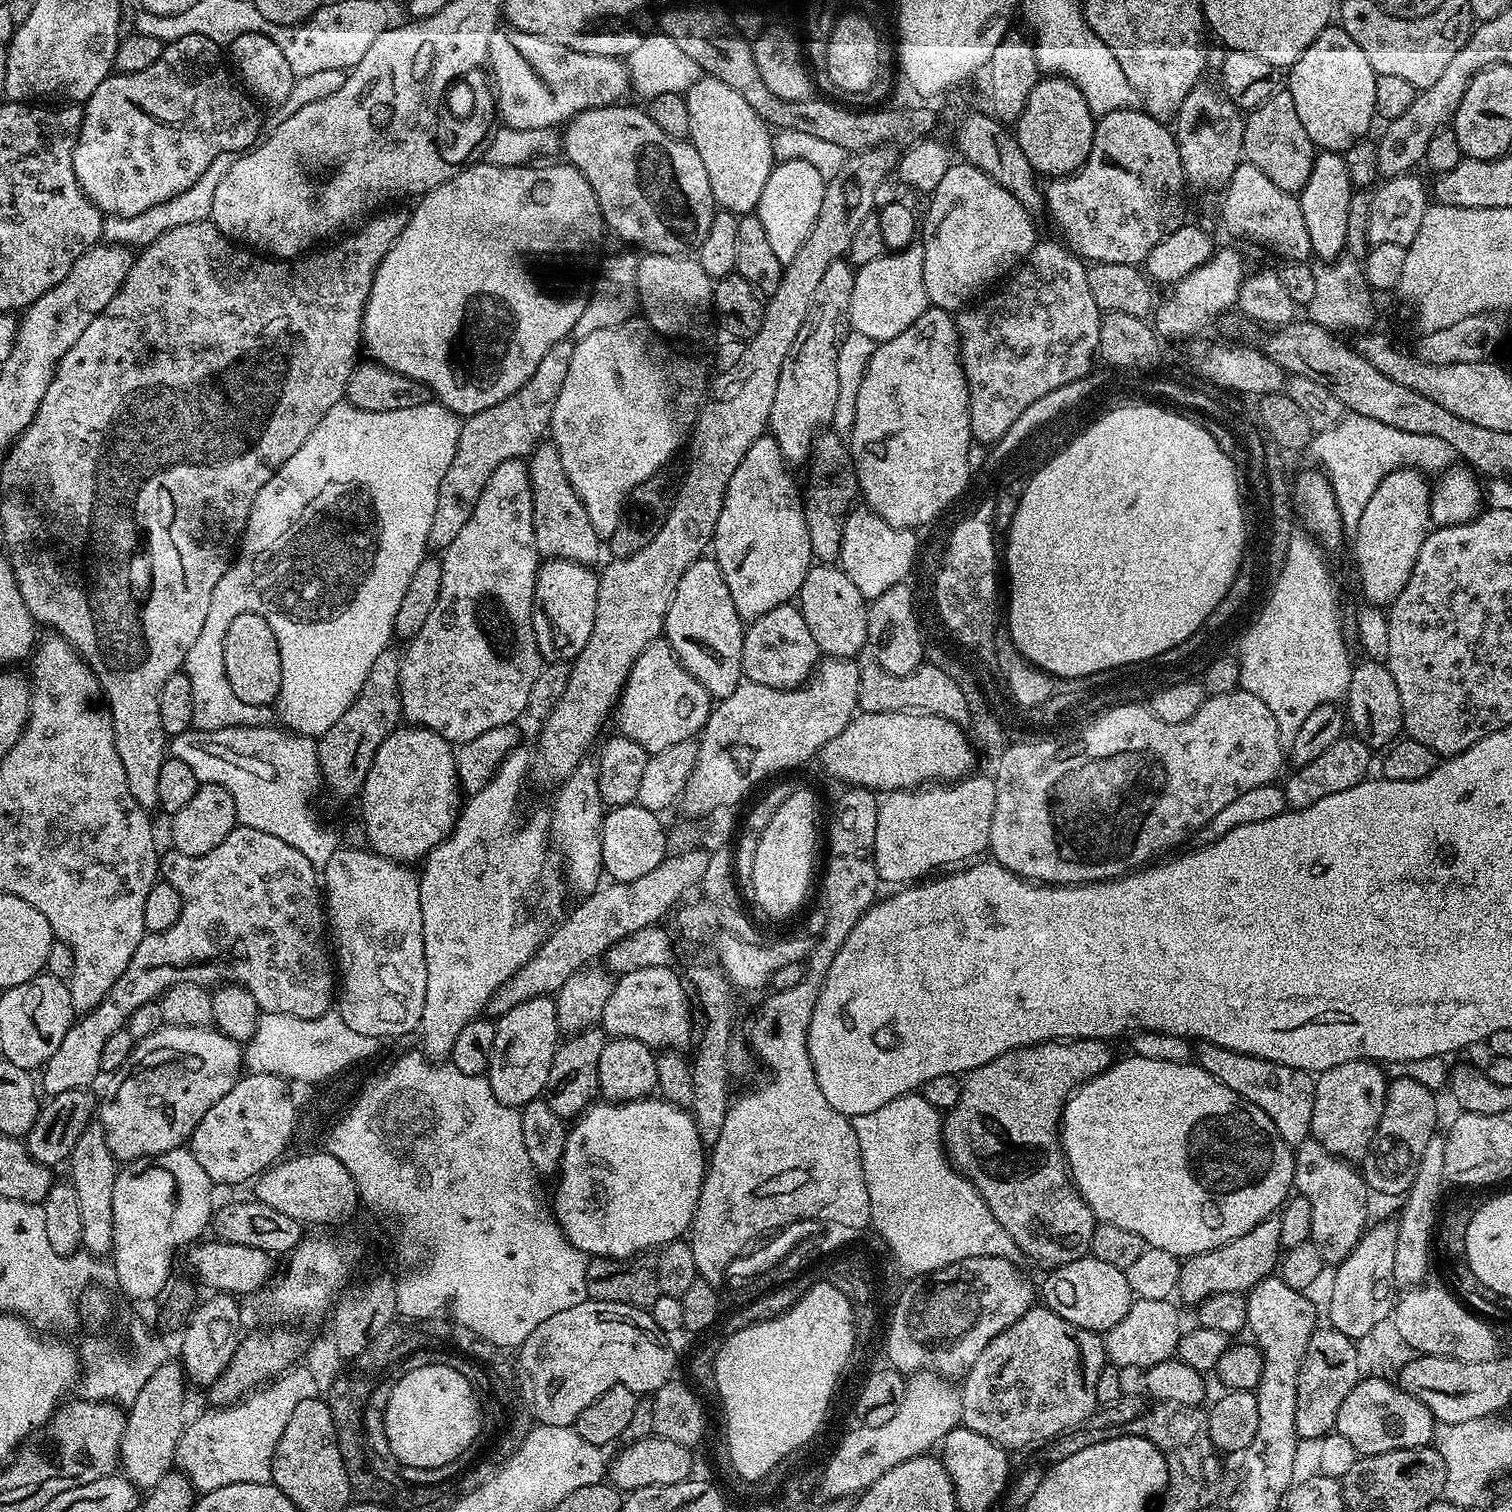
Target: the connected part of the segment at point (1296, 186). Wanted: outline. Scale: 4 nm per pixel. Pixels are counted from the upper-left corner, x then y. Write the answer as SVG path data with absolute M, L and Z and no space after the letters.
M1287 90L1276 92L1262 106L1251 109L1244 121L1243 159L1253 164L1270 178L1279 190L1298 194L1310 178L1312 163L1316 160L1317 147L1310 142L1310 134L1298 119L1294 98Z

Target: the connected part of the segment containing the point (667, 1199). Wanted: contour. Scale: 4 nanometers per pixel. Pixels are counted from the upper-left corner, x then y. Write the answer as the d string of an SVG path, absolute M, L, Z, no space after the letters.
M645 1098L643 1100L626 1100L623 1102L593 1102L580 1113L578 1119L575 1121L576 1125L571 1125L568 1128L568 1137L564 1139L564 1153L560 1159L560 1166L558 1169L558 1177L560 1176L560 1181L556 1184L556 1210L554 1208L554 1217L556 1223L560 1225L561 1230L564 1232L564 1237L571 1244L579 1250L579 1252L584 1253L585 1256L589 1258L595 1258L597 1256L605 1256L611 1260L627 1260L629 1258L639 1257L647 1248L652 1248L651 1250L659 1250L664 1247L664 1245L669 1244L671 1240L679 1240L685 1235L692 1227L692 1215L696 1213L696 1207L698 1206L698 1198L700 1197L700 1191L704 1185L704 1173L706 1171L706 1149L704 1143L700 1140L700 1135L698 1134L698 1126L691 1113L691 1111L685 1110L681 1105L671 1104L669 1100L663 1098Z

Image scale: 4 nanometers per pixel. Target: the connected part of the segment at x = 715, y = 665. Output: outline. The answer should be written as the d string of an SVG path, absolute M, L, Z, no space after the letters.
M712 558L696 560L678 578L670 610L666 610L663 639L674 650L678 662L717 701L725 700L742 682L742 646L744 645L745 621L741 620L734 602L730 599L730 590L726 587L726 578Z

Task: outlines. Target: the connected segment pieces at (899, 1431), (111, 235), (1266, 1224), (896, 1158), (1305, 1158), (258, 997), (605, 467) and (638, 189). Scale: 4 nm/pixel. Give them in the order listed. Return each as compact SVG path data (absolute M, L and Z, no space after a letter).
M924 1372L917 1379L909 1382L907 1400L904 1408L900 1408L899 1414L894 1414L890 1422L882 1422L882 1426L876 1426L873 1431L859 1431L855 1435L848 1436L844 1441L843 1448L836 1453L836 1458L832 1460L831 1467L828 1468L827 1477L818 1482L821 1497L829 1500L842 1499L844 1497L855 1497L857 1494L869 1488L877 1478L886 1474L894 1466L906 1462L915 1456L923 1456L933 1451L932 1447L939 1445L950 1430L954 1430L960 1424L962 1406L960 1405L960 1393L954 1387L951 1388L949 1381L931 1372Z
M231 152L218 154L218 158L214 158L214 162L210 162L210 166L206 166L202 178L198 178L198 182L194 182L194 186L190 186L190 190L182 190L182 194L178 194L158 206L150 207L142 214L105 217L101 239L107 244L123 244L124 247L131 248L144 247L162 234L166 234L166 230L174 230L178 226L208 220L212 214L218 181L225 176L226 170L230 170L233 159L234 156Z
M1279 1215L1267 1216L1254 1230L1242 1234L1242 1238L1234 1238L1228 1244L1203 1252L1197 1256L1187 1257L1180 1266L1180 1280L1178 1296L1181 1296L1191 1306L1199 1306L1203 1300L1218 1294L1231 1292L1247 1293L1267 1276L1277 1271L1282 1259L1280 1238L1282 1236L1282 1222Z
M909 1094L899 1096L890 1102L886 1102L886 1106L882 1106L878 1110L870 1110L870 1114L858 1114L851 1117L854 1126L854 1134L858 1138L858 1150L864 1153L865 1169L867 1171L869 1189L871 1189L872 1198L870 1200L870 1214L872 1215L871 1227L876 1228L879 1239L885 1244L892 1244L896 1249L896 1254L905 1266L906 1270L923 1270L936 1268L937 1265L945 1264L950 1266L959 1260L966 1258L974 1258L975 1256L1001 1256L1011 1262L1011 1264L1023 1265L1026 1257L1024 1251L1016 1245L1014 1238L1010 1238L1010 1234L1006 1234L1006 1230L1002 1230L1002 1222L998 1222L998 1218L994 1218L994 1214L990 1214L990 1206L986 1206L986 1202L982 1198L982 1194L978 1194L978 1190L970 1183L967 1178L956 1171L952 1167L952 1161L949 1160L947 1152L944 1151L944 1126L942 1123L942 1112L936 1109L926 1100L922 1094Z
M1311 1138L1295 1145L1294 1148L1294 1188L1299 1195L1310 1202L1310 1226L1312 1243L1318 1246L1325 1265L1341 1264L1352 1253L1369 1227L1368 1196L1370 1189L1363 1175L1356 1172L1351 1163L1341 1160L1339 1156L1330 1154L1326 1146L1322 1146Z
M238 826L234 830L230 830L230 834L226 834L226 839L223 842L218 842L218 846L214 846L214 850L210 850L210 854L205 856L187 856L175 850L168 850L165 856L163 853L159 857L158 872L162 879L170 882L170 886L174 886L174 890L178 890L178 894L182 894L182 914L178 918L178 922L174 922L174 926L170 926L170 930L145 934L142 942L138 942L138 950L134 950L134 958L130 958L126 970L122 970L122 978L118 978L118 982L114 982L114 986L102 998L102 1002L98 1002L98 1006L94 1006L79 1018L73 1019L70 1030L66 1030L66 1038L62 1038L58 1050L54 1050L54 1054L42 1069L42 1075L44 1075L44 1080L42 1076L42 1088L43 1091L44 1088L48 1091L47 1095L49 1097L92 1086L92 1083L96 1080L96 1075L100 1076L102 1072L100 1063L102 1062L102 1048L106 1042L118 1030L122 1030L127 1025L130 1014L134 1014L134 1010L138 1010L138 1006L146 1006L159 1001L166 989L175 984L181 984L182 982L205 986L241 984L243 988L250 990L250 994L254 994L254 1002L258 1002L261 1012L290 1014L294 1018L318 1018L319 1016L325 1016L333 1007L334 993L338 988L338 976L334 971L334 960L329 949L327 948L328 952L324 949L326 905L322 899L322 884L318 879L317 865L312 864L310 858L306 858L306 854L302 854L302 850L294 850L294 846L290 846L290 842L282 842L282 838L278 838L274 834L265 834L263 830Z
M629 318L621 324L606 326L606 330L594 330L594 334L586 334L586 338L576 340L572 345L570 354L570 370L566 370L566 382L562 382L562 391L558 394L558 402L554 402L554 414L550 418L550 443L558 450L558 458L562 458L562 466L566 469L566 478L570 478L570 486L574 486L574 494L586 506L586 514L594 526L594 534L598 534L601 542L611 541L612 535L622 527L620 515L624 512L624 503L630 500L636 488L650 477L657 475L660 468L676 451L685 447L686 441L692 435L692 426L696 422L696 415L700 413L700 405L706 395L706 380L704 384L704 372L692 360L684 356L675 356L664 344L663 339L658 338L657 333L648 327L640 318Z
M621 102L578 114L563 125L562 156L590 182L605 229L633 244L628 245L633 249L641 248L639 251L644 254L683 256L699 248L702 238L706 238L706 230L710 230L710 222L718 209L710 190L710 178L706 178L702 154L688 140L675 140L662 134L643 107L631 108L628 102Z

